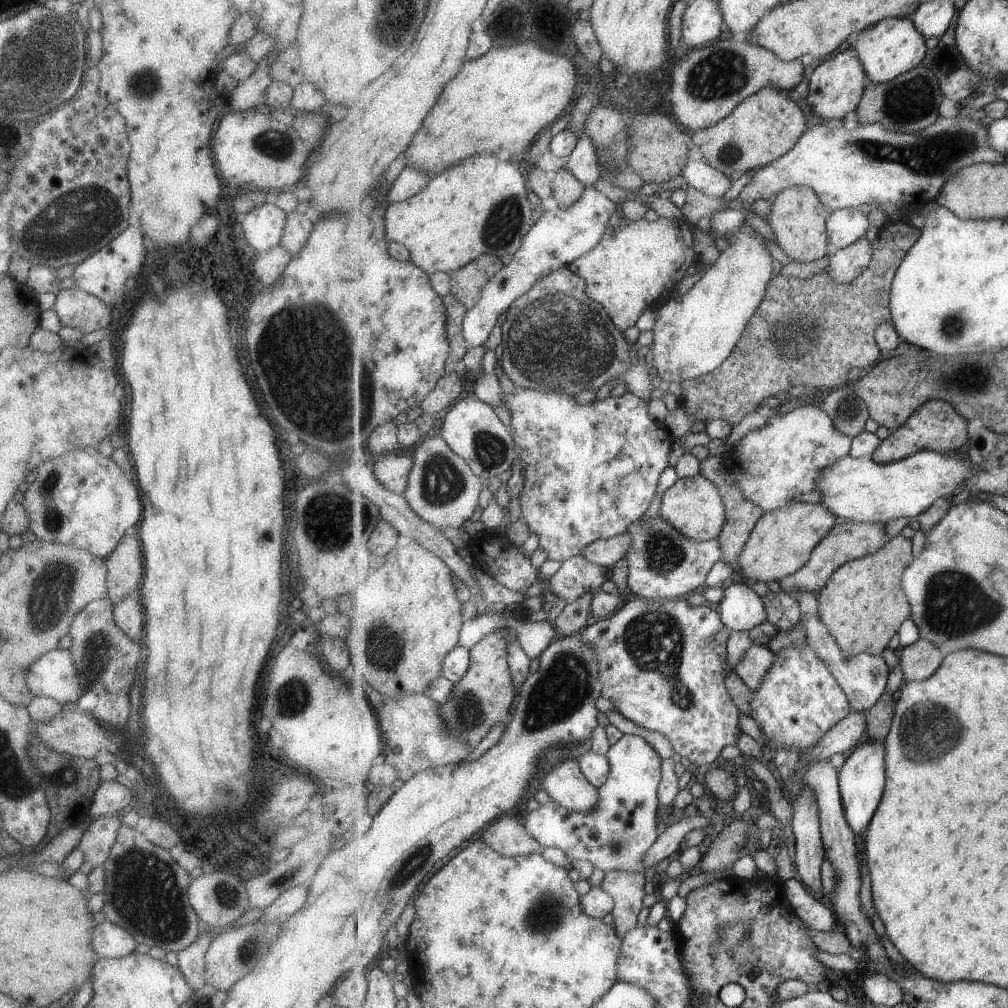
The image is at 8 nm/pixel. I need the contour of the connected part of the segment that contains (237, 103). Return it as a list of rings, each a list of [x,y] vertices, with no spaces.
[[[262,57],[261,59],[256,72],[240,82],[239,89],[232,96],[233,108],[243,111],[244,109],[262,109],[266,107],[266,92],[273,78],[270,73],[268,74],[266,58]]]

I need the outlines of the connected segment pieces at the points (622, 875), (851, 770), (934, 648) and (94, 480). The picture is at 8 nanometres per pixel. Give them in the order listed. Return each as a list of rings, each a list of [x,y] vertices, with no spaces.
[[[646,871],[606,872],[601,887],[610,891],[616,899],[617,905],[612,912],[614,925],[619,935],[625,939],[638,926],[640,912],[644,910],[644,896],[651,889],[646,881]]]
[[[882,739],[868,740],[846,757],[841,768],[841,791],[846,814],[849,823],[857,833],[862,833],[864,830],[868,832],[874,815],[881,807],[889,779],[886,756],[887,746]]]
[[[921,638],[905,650],[901,657],[904,677],[910,681],[927,681],[932,678],[948,658],[947,654],[930,639]]]
[[[94,447],[74,449],[59,457],[45,460],[36,470],[36,479],[30,483],[21,502],[29,516],[29,529],[41,541],[62,543],[84,549],[106,560],[118,546],[124,532],[140,520],[142,502],[134,482],[128,482],[126,474],[112,458],[104,458]]]

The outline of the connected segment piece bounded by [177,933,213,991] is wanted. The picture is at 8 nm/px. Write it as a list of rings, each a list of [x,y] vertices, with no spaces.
[[[200,933],[196,942],[177,952],[178,967],[195,991],[206,984],[205,952],[212,941],[210,933]]]

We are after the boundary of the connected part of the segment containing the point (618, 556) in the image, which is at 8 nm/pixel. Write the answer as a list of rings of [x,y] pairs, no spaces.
[[[630,530],[624,534],[609,539],[600,539],[593,542],[582,555],[590,559],[590,562],[605,567],[614,567],[622,558],[627,556],[633,547],[633,534]]]

